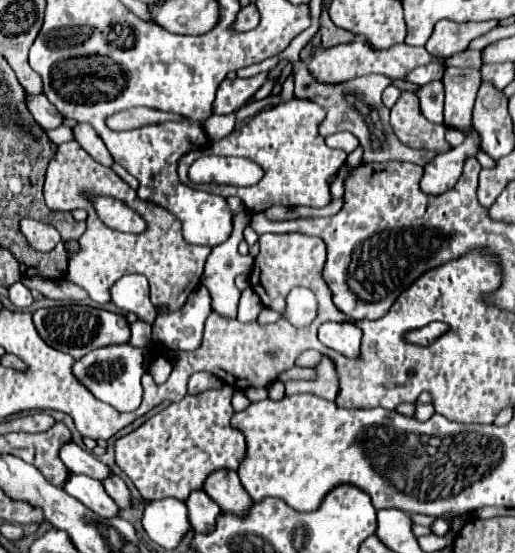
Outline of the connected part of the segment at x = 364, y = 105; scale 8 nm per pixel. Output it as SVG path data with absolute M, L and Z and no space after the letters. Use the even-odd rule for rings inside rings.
M299 58L292 59L292 68L294 73L294 96L312 100L318 106L322 106L324 110L330 108L330 116L326 116L326 124L322 124L322 132L334 132L334 134L340 132L340 130L352 132L360 140L360 146L364 150L364 162L406 160L406 162L424 164L424 156L426 156L426 162L436 156L436 152L430 152L430 150L426 150L426 154L424 154L424 150L408 148L408 158L406 158L406 146L394 134L394 130L390 126L390 120L388 120L390 112L380 100L384 88L388 88L392 84L392 80L388 76L374 76L372 74L372 76L362 76L362 78L346 82L346 84L336 84L334 88L326 88L326 84L316 84L316 80L308 72L306 63L301 62Z

